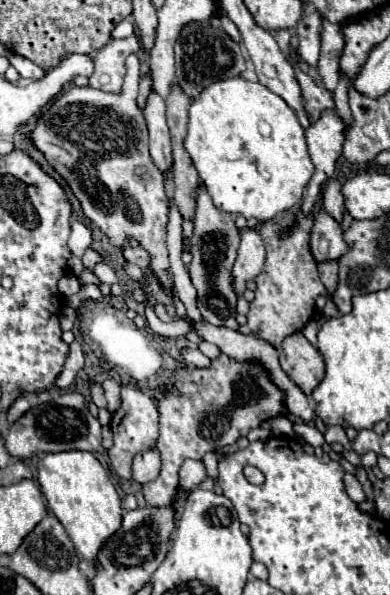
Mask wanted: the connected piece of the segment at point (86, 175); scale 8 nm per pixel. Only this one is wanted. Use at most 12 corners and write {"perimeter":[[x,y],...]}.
{"perimeter":[[70,87],[32,131],[114,247],[138,239],[168,297],[168,201],[136,103]]}

